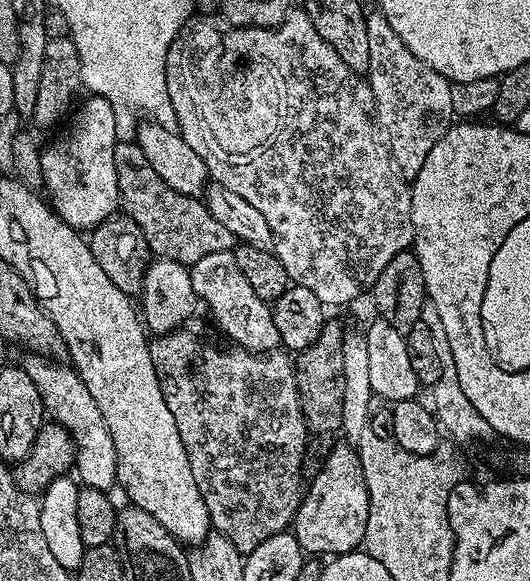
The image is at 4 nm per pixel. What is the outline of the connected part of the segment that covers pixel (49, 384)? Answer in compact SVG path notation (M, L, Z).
M30 353L25 357L27 359L21 360L20 366L28 373L28 377L32 377L49 418L70 431L74 442L74 467L79 475L77 478L87 487L109 492L110 486L113 488L118 478L116 447L112 445L112 433L108 433L108 425L104 425L104 417L96 400L92 398L92 393L88 393L88 385L84 385L84 381L71 366L50 367L51 360L45 355Z

